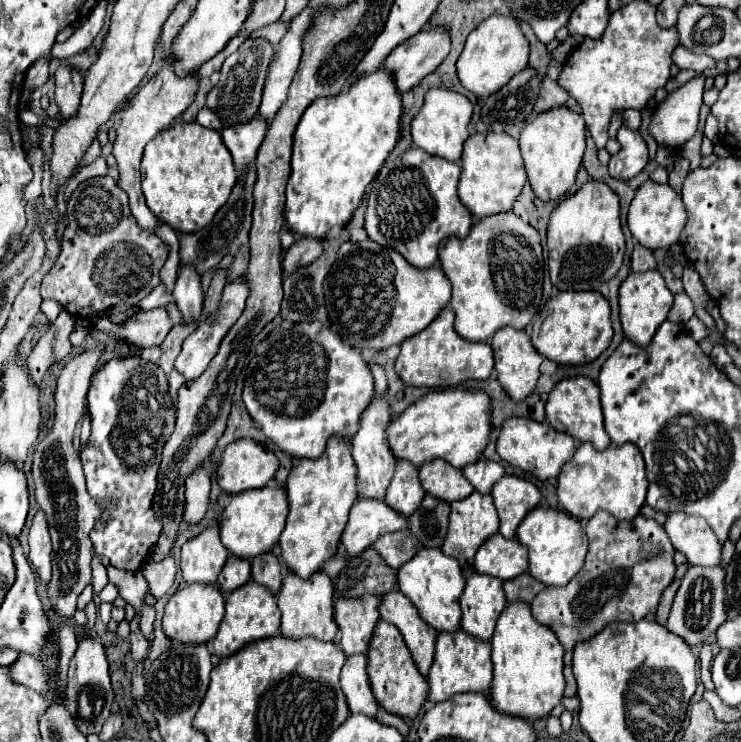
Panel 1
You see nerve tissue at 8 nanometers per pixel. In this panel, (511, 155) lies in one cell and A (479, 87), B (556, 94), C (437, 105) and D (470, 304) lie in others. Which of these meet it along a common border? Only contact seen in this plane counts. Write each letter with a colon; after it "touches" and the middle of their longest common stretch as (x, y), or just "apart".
A: apart
B: apart
C: touches (462, 148)
D: touches (491, 214)

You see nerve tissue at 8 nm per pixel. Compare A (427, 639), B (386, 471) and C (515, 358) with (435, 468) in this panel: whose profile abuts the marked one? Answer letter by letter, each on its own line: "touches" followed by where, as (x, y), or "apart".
A: apart
B: apart
C: apart

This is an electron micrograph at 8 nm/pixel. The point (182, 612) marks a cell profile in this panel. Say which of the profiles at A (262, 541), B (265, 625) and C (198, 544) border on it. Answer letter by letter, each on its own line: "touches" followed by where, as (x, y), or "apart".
A: apart
B: touches (222, 617)
C: touches (200, 583)

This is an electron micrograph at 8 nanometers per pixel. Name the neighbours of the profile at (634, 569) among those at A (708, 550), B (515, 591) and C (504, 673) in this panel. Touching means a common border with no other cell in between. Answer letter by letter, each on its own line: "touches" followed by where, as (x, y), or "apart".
A: touches (668, 537)
B: touches (537, 594)
C: touches (547, 627)

